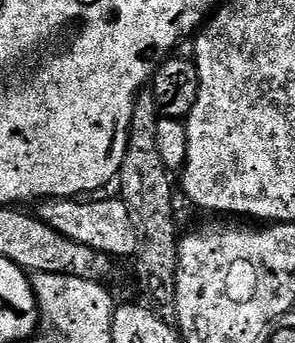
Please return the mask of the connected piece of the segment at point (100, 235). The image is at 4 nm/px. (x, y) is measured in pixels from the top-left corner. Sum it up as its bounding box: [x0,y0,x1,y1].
[38,199,140,259]

